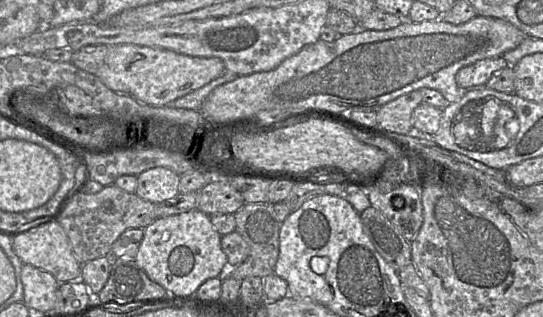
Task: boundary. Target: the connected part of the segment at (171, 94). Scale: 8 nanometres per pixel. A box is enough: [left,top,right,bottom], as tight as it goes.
[95,44,225,106]

